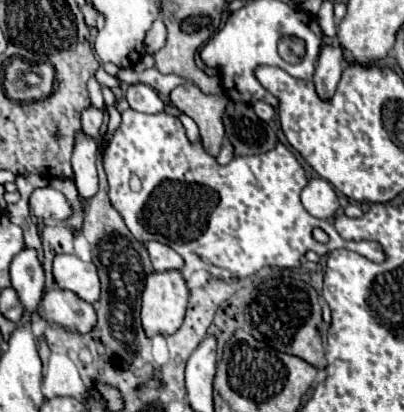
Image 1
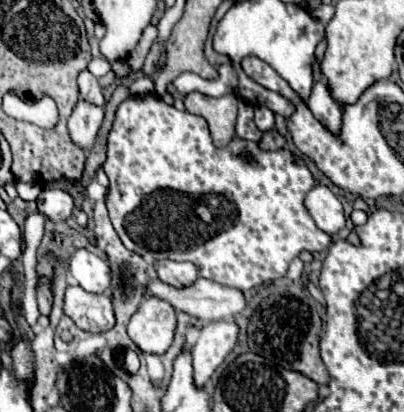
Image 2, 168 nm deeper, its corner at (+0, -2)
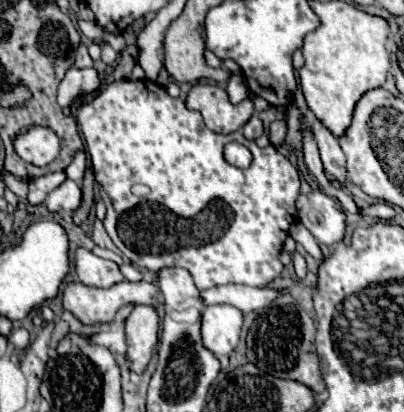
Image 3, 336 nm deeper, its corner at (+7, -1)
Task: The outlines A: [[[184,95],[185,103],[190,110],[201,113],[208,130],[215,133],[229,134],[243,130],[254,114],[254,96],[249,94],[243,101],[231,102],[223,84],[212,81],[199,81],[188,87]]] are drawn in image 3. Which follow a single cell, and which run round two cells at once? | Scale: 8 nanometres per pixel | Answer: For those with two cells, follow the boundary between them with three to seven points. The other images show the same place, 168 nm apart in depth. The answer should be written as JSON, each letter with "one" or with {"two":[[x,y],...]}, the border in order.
{"A":"one"}

